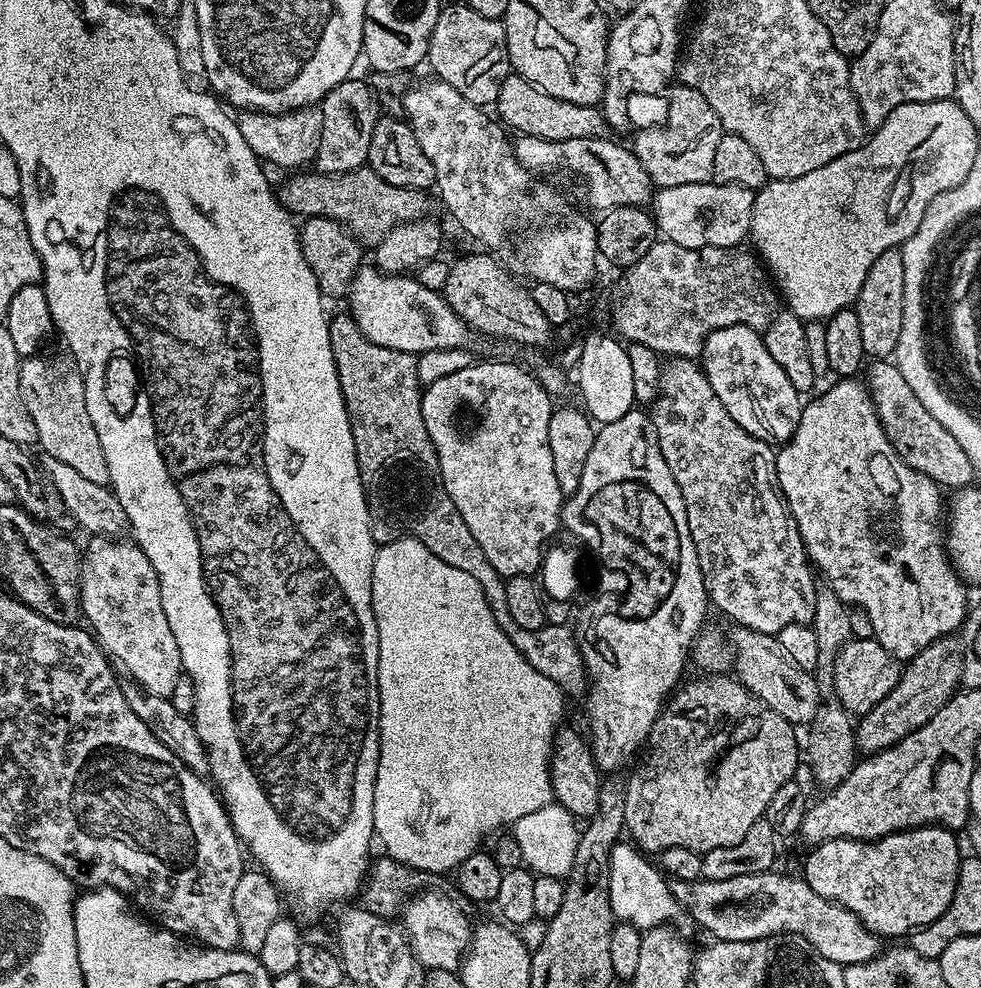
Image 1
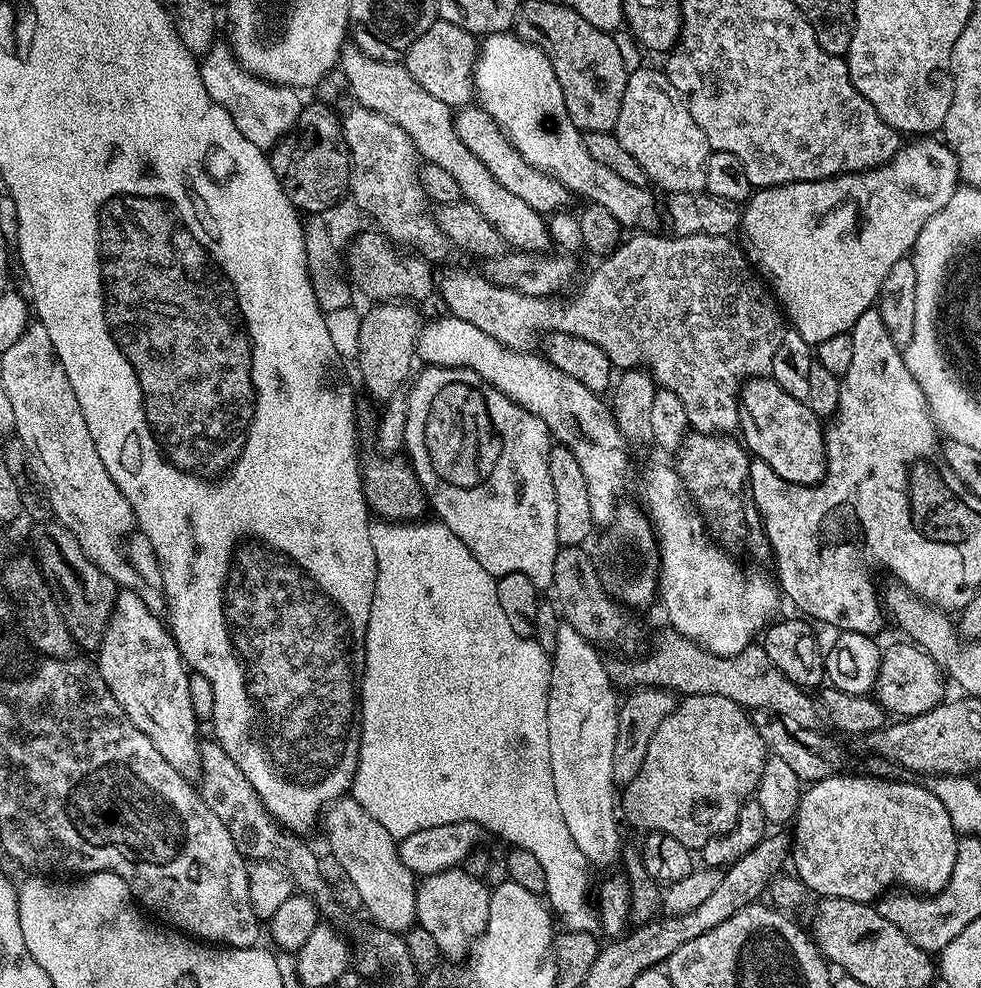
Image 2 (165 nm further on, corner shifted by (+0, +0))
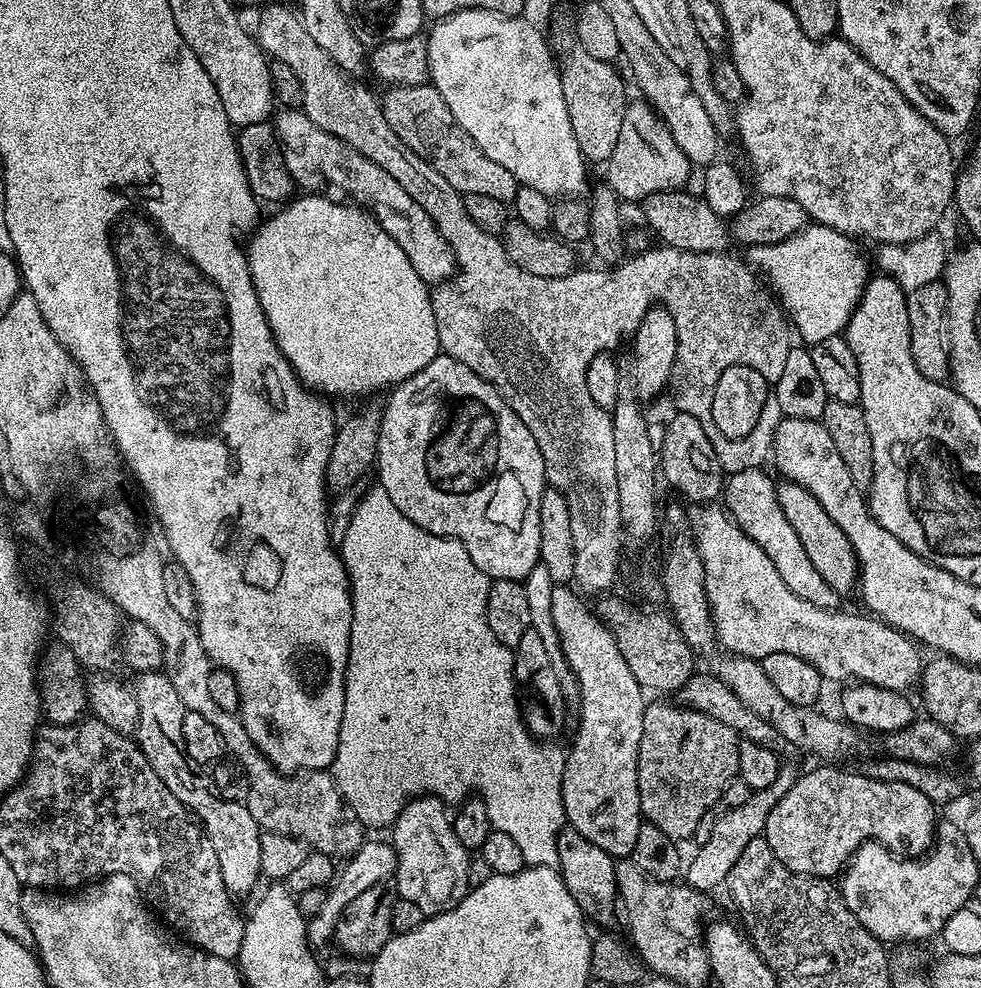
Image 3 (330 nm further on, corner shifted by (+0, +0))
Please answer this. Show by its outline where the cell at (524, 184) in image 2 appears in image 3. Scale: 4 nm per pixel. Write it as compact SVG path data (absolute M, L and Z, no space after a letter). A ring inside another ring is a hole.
M431 83L414 86L401 84L389 87L385 92L388 93L382 96L380 108L384 111L386 122L390 122L390 130L402 138L411 152L434 166L434 170L438 170L438 174L442 174L442 178L446 178L456 192L482 194L505 202L515 201L518 185L514 174L482 154L474 138L470 138L470 134L458 126L454 114L450 114L450 106L446 106L442 94L438 94Z

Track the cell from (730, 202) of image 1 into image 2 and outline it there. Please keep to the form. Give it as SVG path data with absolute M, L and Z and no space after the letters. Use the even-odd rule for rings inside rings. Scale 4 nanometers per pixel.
M511 31L495 32L492 36L485 36L479 41L476 54L476 69L472 71L472 87L474 100L479 107L494 118L494 122L506 134L506 138L538 170L550 174L562 186L568 188L573 197L581 196L588 204L606 206L610 214L620 225L628 230L648 230L656 220L656 200L642 184L631 184L626 178L618 178L610 166L602 166L594 158L590 158L588 148L584 145L582 133L574 126L570 114L566 110L566 102L562 98L562 86L558 86L558 78L554 74L554 66L550 66L550 58L546 58L544 51L534 44L527 44Z

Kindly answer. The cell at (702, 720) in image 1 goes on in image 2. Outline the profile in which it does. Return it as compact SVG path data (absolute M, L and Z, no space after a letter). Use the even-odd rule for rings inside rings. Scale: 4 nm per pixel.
M718 694L683 697L675 710L654 730L654 738L650 738L638 778L623 789L623 819L625 816L634 827L641 828L641 833L670 834L670 838L678 838L682 846L693 850L704 848L706 842L730 831L740 807L753 799L769 755L764 739L752 725L751 715L738 702L730 702L730 698L722 698Z

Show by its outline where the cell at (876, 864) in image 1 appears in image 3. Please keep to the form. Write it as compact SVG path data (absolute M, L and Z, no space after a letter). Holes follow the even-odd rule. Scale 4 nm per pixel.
M836 766L824 767L828 768L816 768L805 776L804 773L797 775L794 786L786 790L774 810L770 810L770 818L766 818L762 835L782 866L798 874L836 878L847 868L852 855L868 840L876 840L884 848L905 858L922 856L931 849L936 838L938 808L930 798L926 798L926 794L922 794L922 790L914 790L914 786L893 780L875 780L860 775L856 770L843 772L840 768L832 768Z

